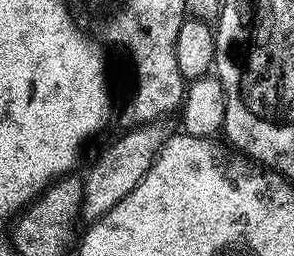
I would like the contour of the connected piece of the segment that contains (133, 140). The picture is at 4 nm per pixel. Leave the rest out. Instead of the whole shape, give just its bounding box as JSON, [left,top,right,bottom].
[81,122,168,222]

